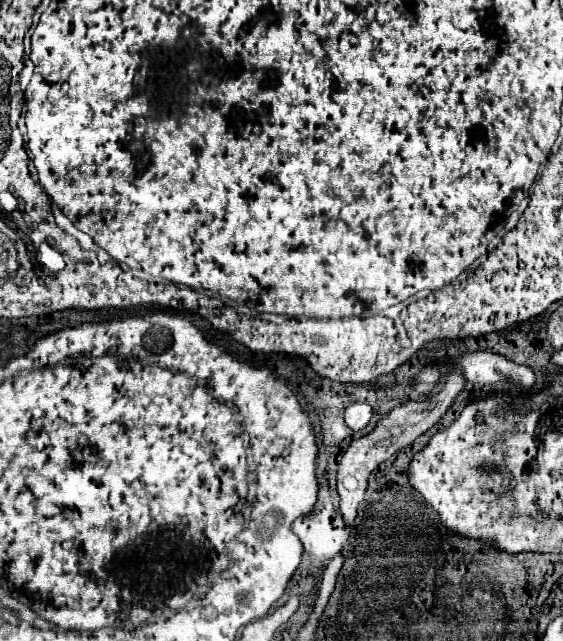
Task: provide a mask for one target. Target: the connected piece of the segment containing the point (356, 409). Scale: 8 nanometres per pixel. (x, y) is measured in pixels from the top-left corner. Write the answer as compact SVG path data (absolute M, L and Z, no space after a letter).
M354 403L354 405L350 405L350 407L346 409L344 421L346 421L346 425L348 425L350 429L360 431L360 429L364 429L364 427L370 423L372 415L374 415L374 411L372 411L372 407L370 407L368 403Z

